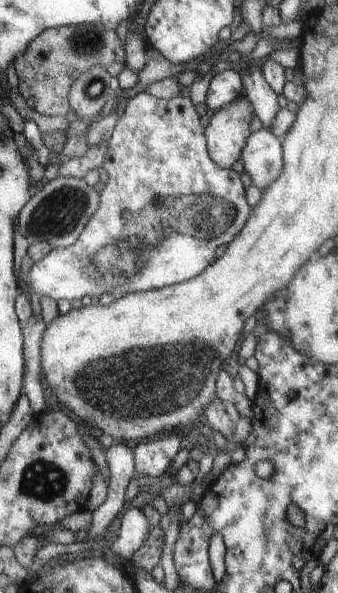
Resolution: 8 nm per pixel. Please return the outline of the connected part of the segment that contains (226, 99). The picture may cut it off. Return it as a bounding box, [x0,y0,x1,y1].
[205,70,243,113]

